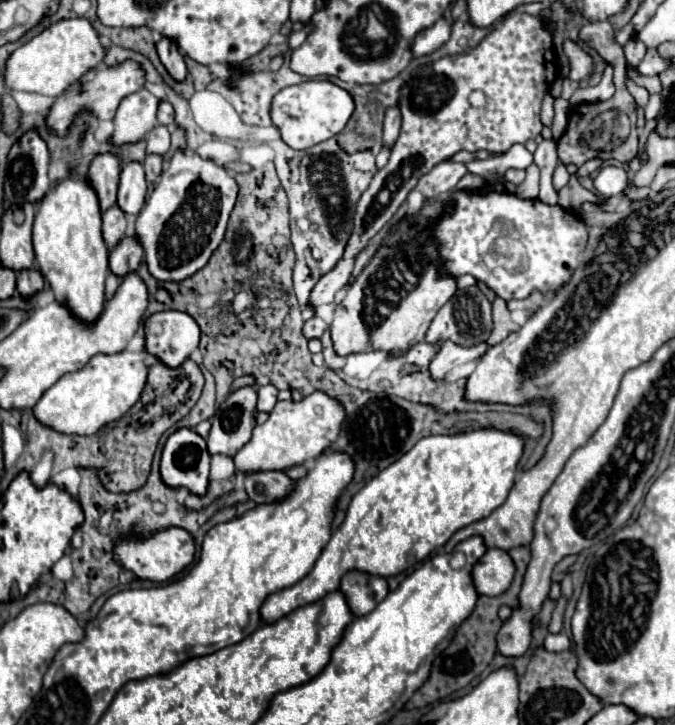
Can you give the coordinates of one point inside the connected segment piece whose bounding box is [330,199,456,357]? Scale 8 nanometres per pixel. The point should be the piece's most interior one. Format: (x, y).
(391, 304)

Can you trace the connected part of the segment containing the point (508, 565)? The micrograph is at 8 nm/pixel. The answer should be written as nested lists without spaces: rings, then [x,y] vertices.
[[[488,549],[472,569],[474,587],[480,595],[500,595],[504,593],[514,577],[514,563],[502,549]]]

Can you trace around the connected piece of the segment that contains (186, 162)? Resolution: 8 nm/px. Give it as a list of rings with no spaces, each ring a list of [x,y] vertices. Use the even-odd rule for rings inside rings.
[[[176,151],[136,219],[134,237],[144,249],[150,275],[158,281],[178,283],[200,271],[224,239],[236,195],[238,185],[228,169],[196,153]]]

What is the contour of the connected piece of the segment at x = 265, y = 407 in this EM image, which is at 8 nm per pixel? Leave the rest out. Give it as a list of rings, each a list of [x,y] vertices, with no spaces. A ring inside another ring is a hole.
[[[274,385],[258,387],[258,411],[270,413],[278,401],[276,395],[278,395],[278,389],[274,389]]]

